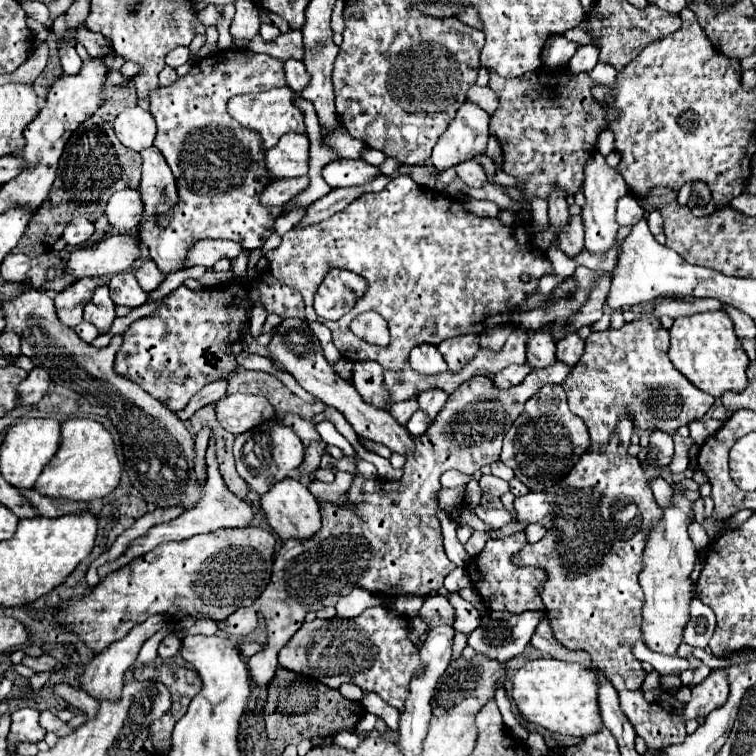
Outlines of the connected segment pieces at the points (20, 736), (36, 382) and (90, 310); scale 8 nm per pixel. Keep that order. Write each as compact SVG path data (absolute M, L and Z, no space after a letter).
M17 709L11 713L11 731L9 743L37 743L45 735L45 729L39 725L39 711L35 709Z
M33 367L33 371L27 375L27 379L19 385L19 395L23 405L35 405L43 399L51 385L51 375L43 367Z
M101 285L93 291L91 301L85 305L83 317L85 317L85 321L93 323L99 329L99 333L109 331L109 327L115 319L115 303L111 303L107 285Z

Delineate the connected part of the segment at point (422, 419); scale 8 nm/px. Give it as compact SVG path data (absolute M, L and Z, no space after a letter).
M417 411L411 419L409 419L409 433L413 435L413 437L421 437L423 433L425 433L425 429L427 429L427 415L423 415L423 411Z

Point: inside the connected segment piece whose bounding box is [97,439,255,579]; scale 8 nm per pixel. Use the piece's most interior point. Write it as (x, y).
(218, 507)

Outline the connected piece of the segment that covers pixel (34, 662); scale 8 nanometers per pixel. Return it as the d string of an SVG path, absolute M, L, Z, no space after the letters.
M25 655L23 657L23 665L31 667L35 671L51 671L51 669L55 669L59 665L59 661L53 659L51 655L41 655L41 657L29 657L29 655Z

